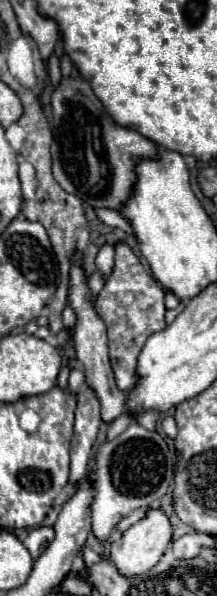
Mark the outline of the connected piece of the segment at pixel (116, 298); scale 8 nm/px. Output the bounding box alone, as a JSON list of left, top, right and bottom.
[95,244,165,390]

